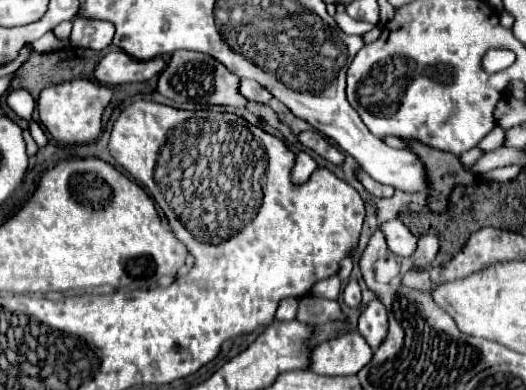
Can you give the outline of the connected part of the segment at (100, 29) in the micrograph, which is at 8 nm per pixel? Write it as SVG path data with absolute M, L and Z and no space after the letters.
M75 17L70 35L70 43L74 47L101 51L111 45L115 27L109 21L95 21L85 17Z

